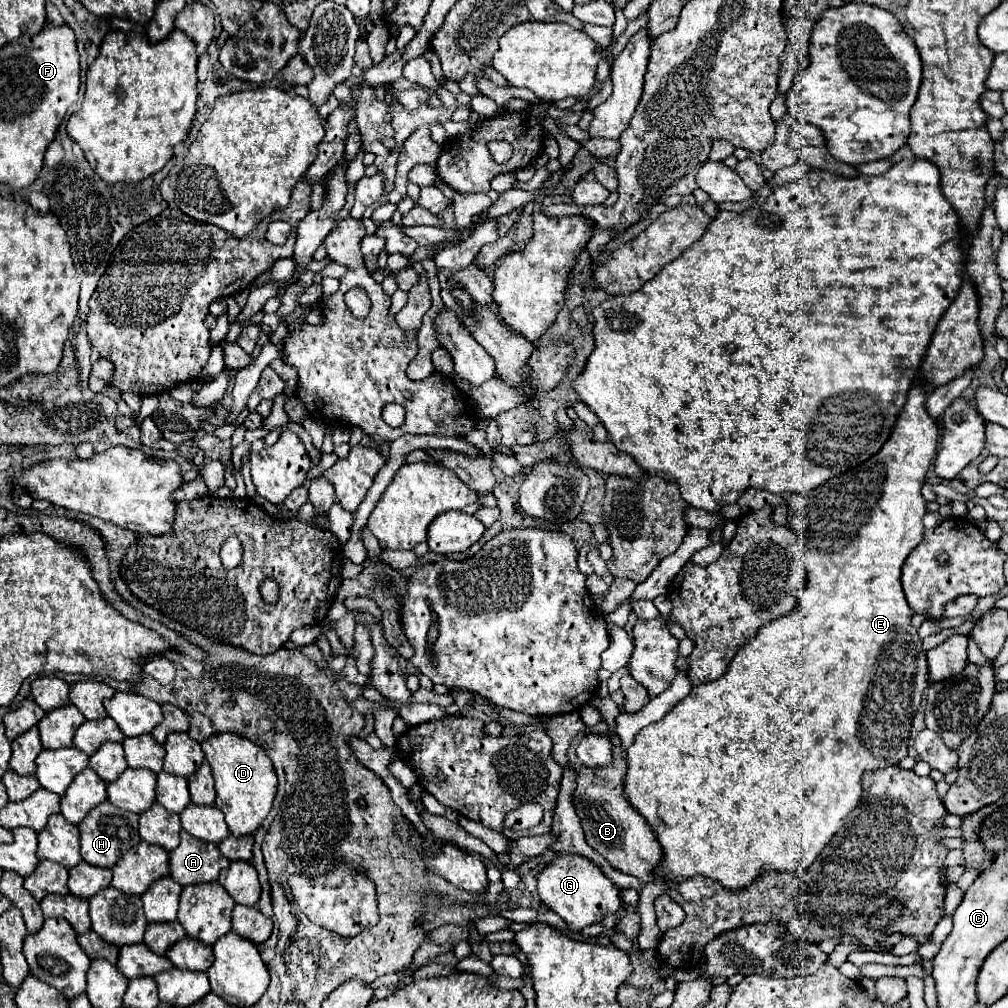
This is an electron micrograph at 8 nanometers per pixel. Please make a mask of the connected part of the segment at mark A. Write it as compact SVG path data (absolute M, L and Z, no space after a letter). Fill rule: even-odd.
M181 831L181 845L169 853L171 879L181 887L217 881L219 873L231 865L213 843L205 843L187 831Z

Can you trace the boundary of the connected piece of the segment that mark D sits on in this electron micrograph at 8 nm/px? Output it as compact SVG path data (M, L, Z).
M235 733L211 735L209 741L201 743L201 747L215 777L215 807L223 811L231 835L253 835L261 827L263 819L269 815L273 799L277 795L277 775L271 759L267 757L265 749L253 745L245 737L237 737Z

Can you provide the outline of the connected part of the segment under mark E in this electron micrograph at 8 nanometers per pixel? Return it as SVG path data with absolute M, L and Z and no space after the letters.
M917 379L915 385L909 389L907 403L901 409L889 439L883 443L881 451L875 453L869 461L861 463L855 469L855 473L841 473L805 495L783 495L785 505L791 511L787 527L793 529L805 545L801 561L807 569L807 583L799 593L799 601L795 605L797 609L765 623L765 627L761 627L757 635L741 647L741 651L737 651L721 679L693 687L691 693L683 701L679 701L661 721L641 729L635 737L635 743L627 749L627 775L623 779L625 795L631 801L631 805L653 827L665 853L655 877L667 877L671 883L677 883L693 875L705 875L719 881L727 889L741 889L751 885L751 881L765 871L803 871L815 861L823 847L829 845L833 835L843 827L845 817L857 807L861 799L861 775L869 769L897 765L903 757L907 757L911 721L929 685L927 657L921 647L919 633L911 625L913 611L901 587L901 567L909 553L923 541L925 527L921 519L927 513L927 501L923 499L921 487L925 483L925 473L937 453L939 439L937 421L931 419L931 415L925 409L927 395L927 385L921 379Z

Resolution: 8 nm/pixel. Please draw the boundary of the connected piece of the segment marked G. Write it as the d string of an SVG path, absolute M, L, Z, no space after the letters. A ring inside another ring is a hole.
M559 855L537 875L537 891L541 901L563 917L573 931L581 931L587 925L599 923L603 917L619 913L623 909L621 891L593 865L589 859L579 855Z

